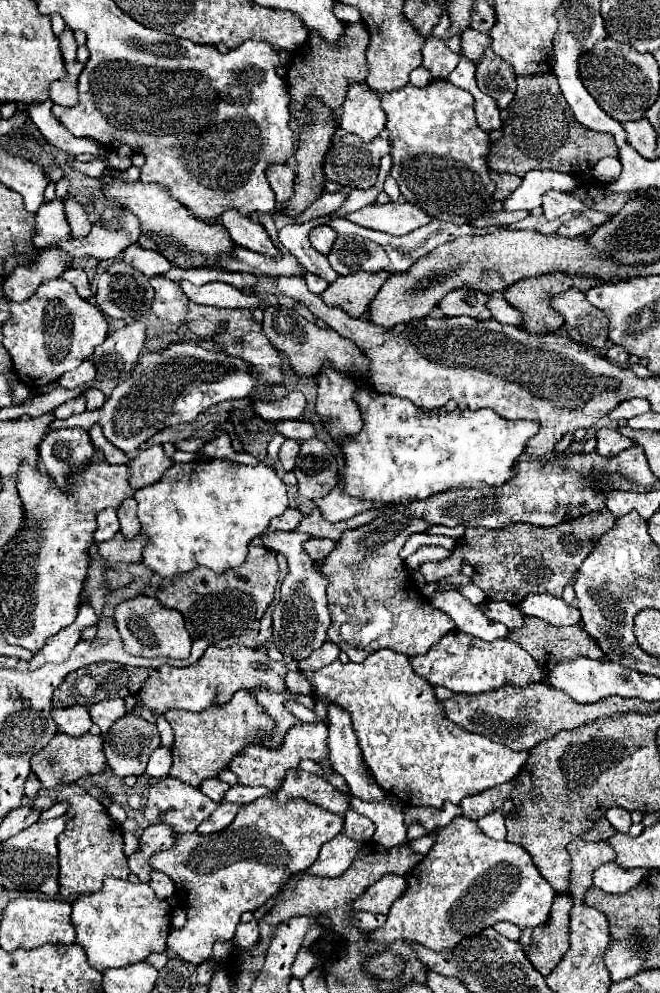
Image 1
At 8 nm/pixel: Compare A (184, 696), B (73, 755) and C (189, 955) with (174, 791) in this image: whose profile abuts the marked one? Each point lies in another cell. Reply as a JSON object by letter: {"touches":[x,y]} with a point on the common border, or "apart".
{"A":"apart","B":"apart","C":{"touches":[201,822]}}

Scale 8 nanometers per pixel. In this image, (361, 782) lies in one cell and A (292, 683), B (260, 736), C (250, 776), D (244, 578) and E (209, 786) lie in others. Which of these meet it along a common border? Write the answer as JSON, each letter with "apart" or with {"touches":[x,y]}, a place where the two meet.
{"A":"apart","B":"apart","C":{"touches":[327,740]},"D":"apart","E":"apart"}

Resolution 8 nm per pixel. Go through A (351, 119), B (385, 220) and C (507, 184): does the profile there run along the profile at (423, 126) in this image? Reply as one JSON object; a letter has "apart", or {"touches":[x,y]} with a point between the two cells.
{"A":{"touches":[383,110]},"B":{"touches":[417,207]},"C":{"touches":[495,184]}}

